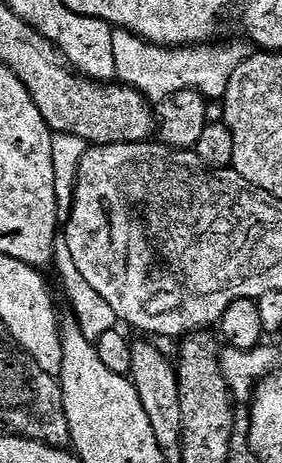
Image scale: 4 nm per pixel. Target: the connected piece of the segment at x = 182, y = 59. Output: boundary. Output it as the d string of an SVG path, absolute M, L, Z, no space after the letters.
M124 28L113 31L113 62L118 83L127 84L140 92L152 105L181 94L181 90L200 92L209 102L222 101L229 86L229 78L237 66L253 55L253 48L246 39L238 38L232 44L196 44L181 48L163 48L135 36Z

